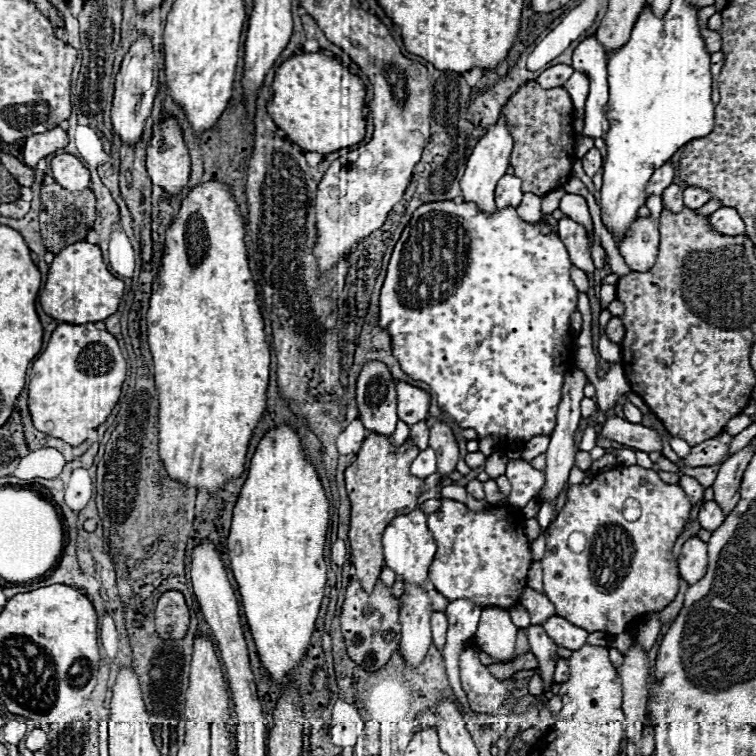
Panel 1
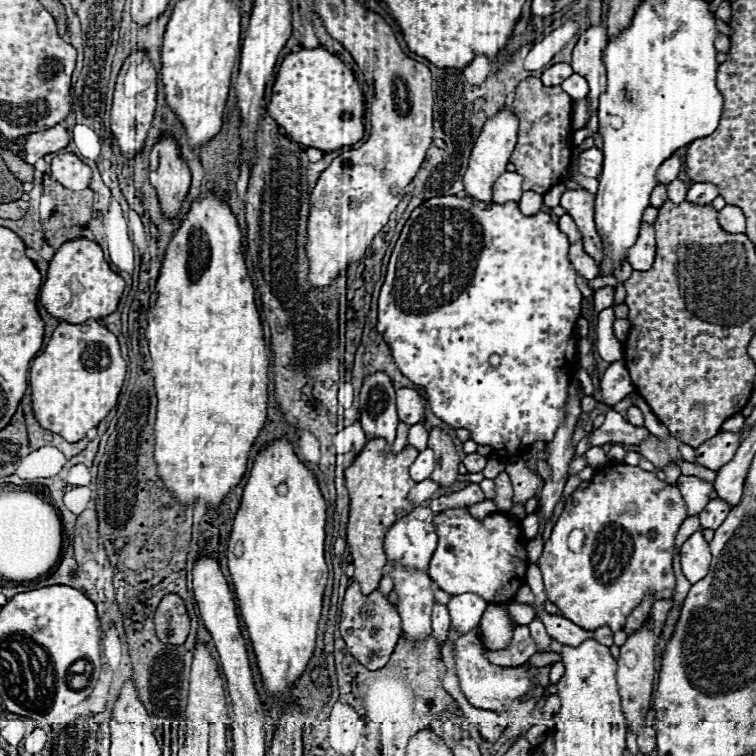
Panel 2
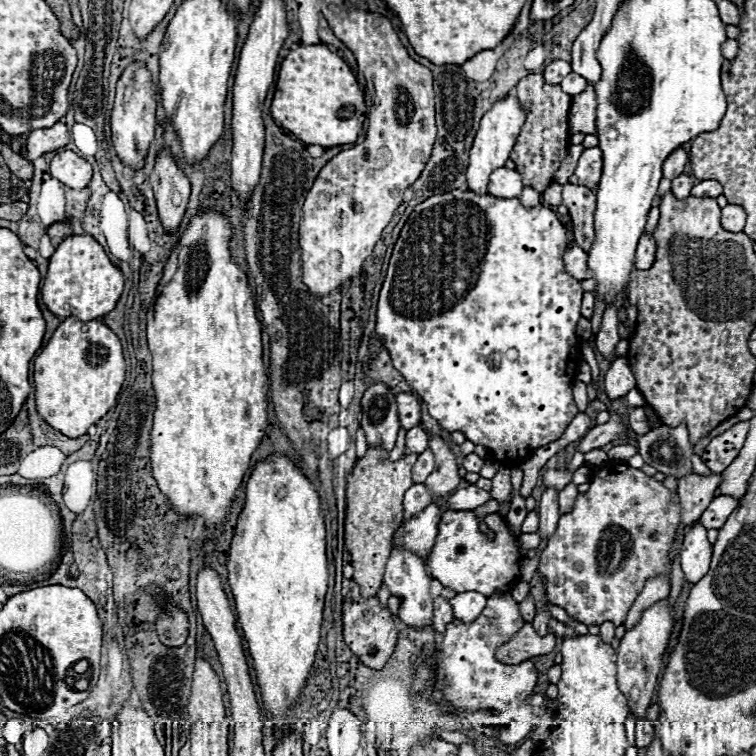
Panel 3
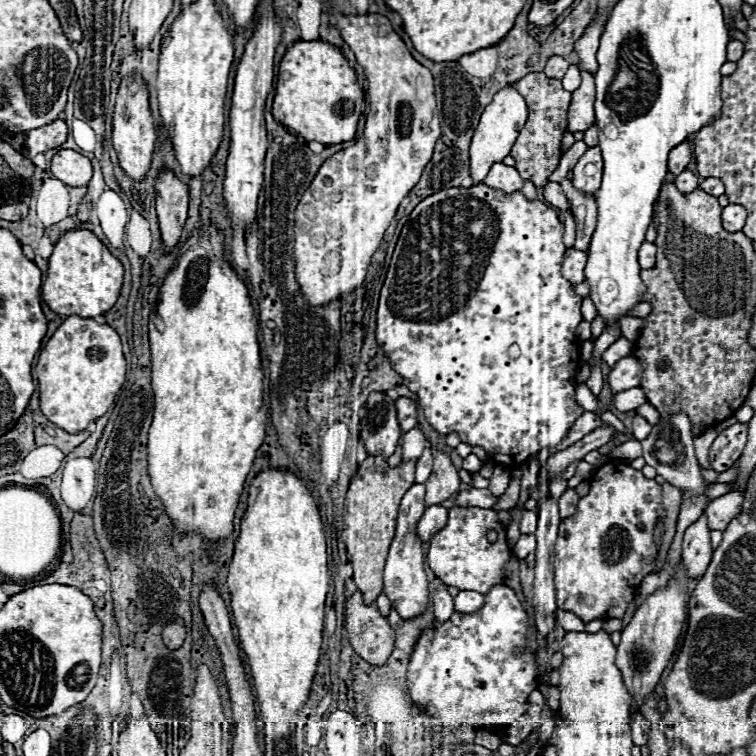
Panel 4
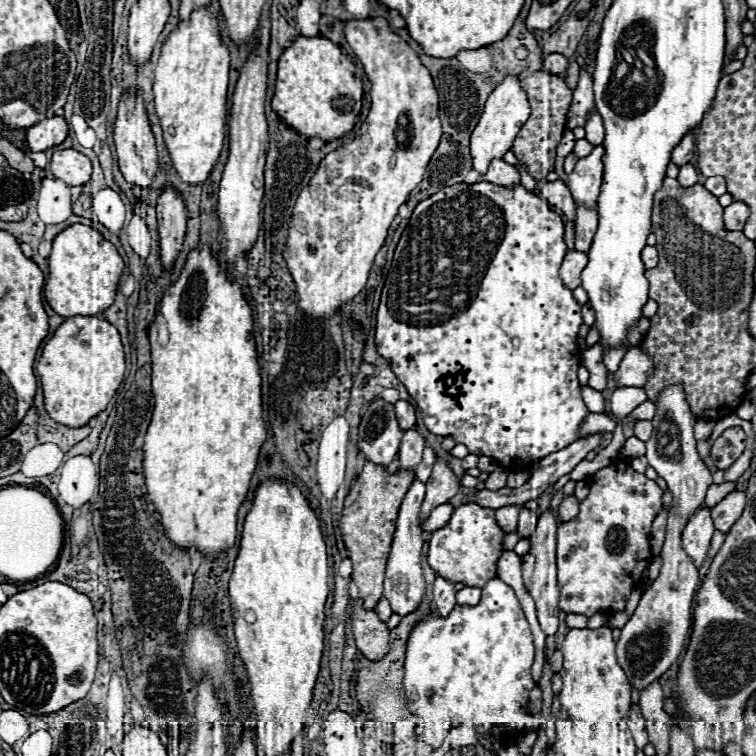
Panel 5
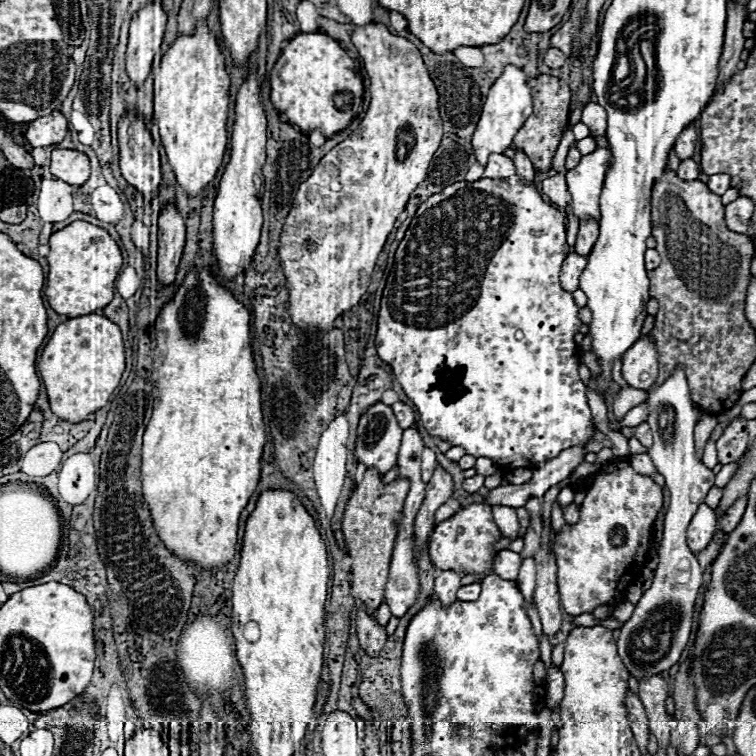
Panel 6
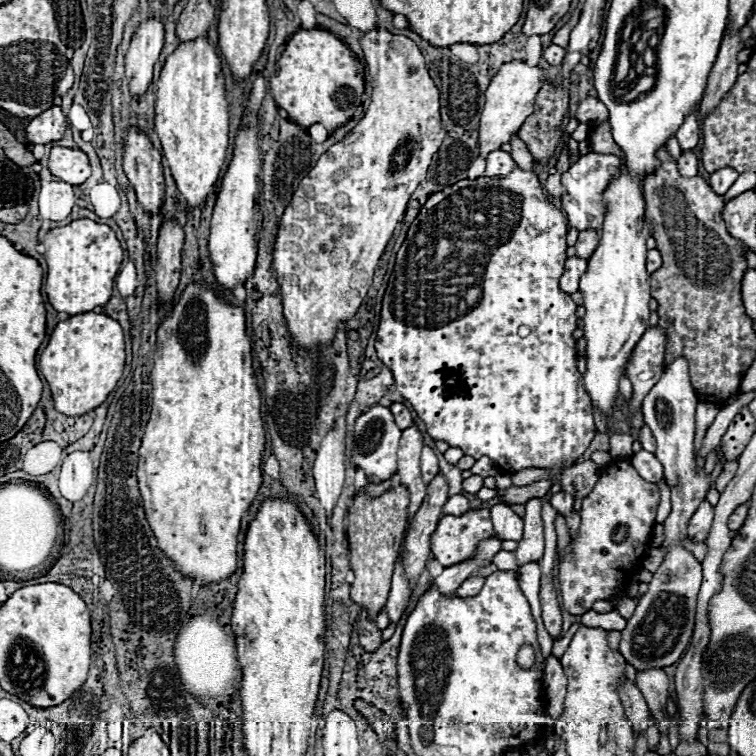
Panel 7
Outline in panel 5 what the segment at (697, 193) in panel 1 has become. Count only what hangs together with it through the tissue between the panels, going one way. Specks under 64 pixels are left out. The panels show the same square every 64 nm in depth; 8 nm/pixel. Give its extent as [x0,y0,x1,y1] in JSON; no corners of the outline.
[704,176,726,196]

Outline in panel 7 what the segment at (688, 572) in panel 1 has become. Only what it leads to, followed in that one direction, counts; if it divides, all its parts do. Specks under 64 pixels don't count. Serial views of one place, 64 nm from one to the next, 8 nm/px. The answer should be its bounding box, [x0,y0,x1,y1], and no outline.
[688,500,714,542]

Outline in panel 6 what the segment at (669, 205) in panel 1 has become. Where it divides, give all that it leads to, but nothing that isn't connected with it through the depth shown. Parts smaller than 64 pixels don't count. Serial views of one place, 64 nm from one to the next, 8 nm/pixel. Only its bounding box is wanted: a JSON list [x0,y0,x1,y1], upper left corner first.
[676,158,700,182]

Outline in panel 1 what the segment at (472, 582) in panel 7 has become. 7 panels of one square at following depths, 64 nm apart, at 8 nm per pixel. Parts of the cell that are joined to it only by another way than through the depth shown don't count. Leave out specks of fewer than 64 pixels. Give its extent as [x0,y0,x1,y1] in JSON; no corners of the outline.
[442,600,488,724]

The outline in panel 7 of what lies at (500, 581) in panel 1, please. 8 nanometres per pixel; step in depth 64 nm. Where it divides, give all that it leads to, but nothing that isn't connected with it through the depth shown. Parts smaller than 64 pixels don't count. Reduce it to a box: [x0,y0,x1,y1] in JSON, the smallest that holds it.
[432,508,494,568]

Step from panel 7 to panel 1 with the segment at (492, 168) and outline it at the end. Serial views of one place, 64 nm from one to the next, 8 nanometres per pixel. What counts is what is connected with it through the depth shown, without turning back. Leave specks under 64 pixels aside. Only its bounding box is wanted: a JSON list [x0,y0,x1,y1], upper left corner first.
[496,174,522,210]

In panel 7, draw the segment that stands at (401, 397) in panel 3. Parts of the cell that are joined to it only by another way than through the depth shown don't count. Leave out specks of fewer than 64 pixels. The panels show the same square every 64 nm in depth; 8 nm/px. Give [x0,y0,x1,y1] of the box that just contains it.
[390,402,412,430]

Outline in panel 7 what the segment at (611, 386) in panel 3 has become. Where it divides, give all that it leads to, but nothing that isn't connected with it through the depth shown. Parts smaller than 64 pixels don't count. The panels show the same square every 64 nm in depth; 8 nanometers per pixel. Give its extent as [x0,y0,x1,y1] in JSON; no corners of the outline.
[626,326,666,412]

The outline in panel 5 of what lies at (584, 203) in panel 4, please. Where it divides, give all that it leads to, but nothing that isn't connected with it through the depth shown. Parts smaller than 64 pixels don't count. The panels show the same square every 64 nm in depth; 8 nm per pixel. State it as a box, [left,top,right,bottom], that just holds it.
[555,130,598,252]

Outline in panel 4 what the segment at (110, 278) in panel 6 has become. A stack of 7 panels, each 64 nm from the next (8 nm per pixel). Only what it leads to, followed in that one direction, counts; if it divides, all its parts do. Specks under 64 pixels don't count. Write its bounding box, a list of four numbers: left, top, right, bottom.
[42,230,124,318]

